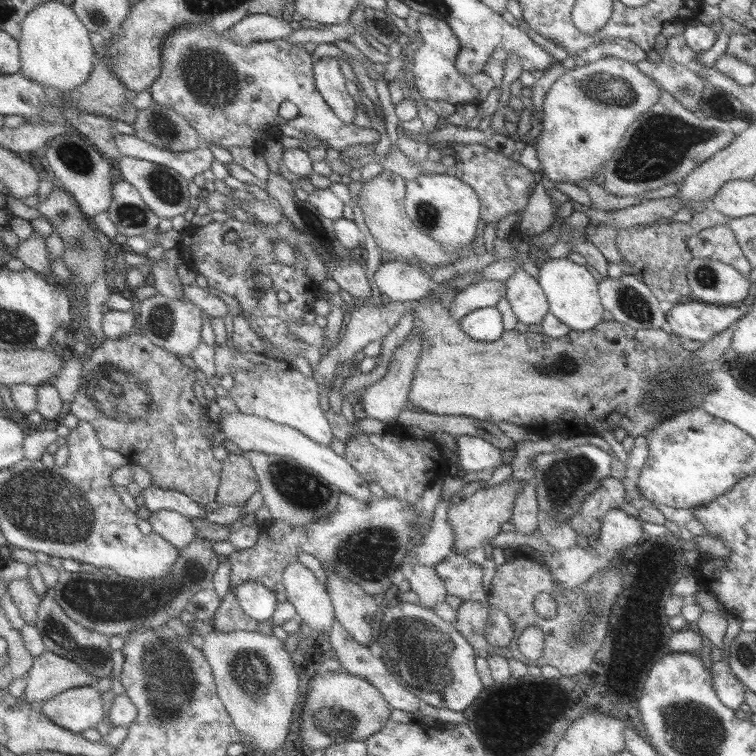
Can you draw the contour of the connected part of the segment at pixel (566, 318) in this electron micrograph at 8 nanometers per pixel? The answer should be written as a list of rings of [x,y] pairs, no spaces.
[[[562,257],[547,259],[539,268],[538,282],[549,304],[549,313],[563,322],[570,330],[584,332],[592,330],[603,321],[604,310],[597,289],[598,282],[584,267]]]

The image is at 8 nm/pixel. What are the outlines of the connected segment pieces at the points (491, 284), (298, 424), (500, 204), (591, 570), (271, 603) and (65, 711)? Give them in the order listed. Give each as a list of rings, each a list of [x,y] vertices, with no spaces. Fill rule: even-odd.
[[[478,280],[453,295],[450,312],[456,320],[461,320],[473,310],[495,307],[504,295],[504,283],[495,280]]]
[[[226,343],[222,346],[215,345],[215,364],[218,375],[224,377],[225,374],[229,374],[234,378],[234,386],[228,396],[236,402],[236,406],[243,414],[258,416],[277,424],[296,428],[310,439],[328,447],[337,440],[326,411],[324,412],[320,404],[321,388],[314,377],[308,377],[306,373],[296,369],[292,363],[279,360],[279,358],[268,357],[265,353],[239,352],[234,346],[233,348],[235,351]]]
[[[451,142],[451,148],[456,154],[454,176],[467,182],[478,193],[479,199],[483,203],[485,224],[498,222],[512,214],[521,216],[536,185],[532,179],[533,172],[530,172],[520,162],[514,161],[502,153],[495,152],[482,144],[463,145]],[[516,178],[518,178],[518,182],[516,182]]]
[[[620,509],[610,510],[600,521],[600,536],[596,537],[596,544],[592,544],[592,547],[575,546],[570,549],[555,550],[552,555],[542,552],[547,562],[546,568],[563,588],[573,590],[579,584],[586,582],[595,572],[615,562],[616,557],[621,555],[625,548],[637,545],[643,533],[639,519]]]
[[[250,581],[234,588],[242,608],[258,620],[269,621],[278,610],[280,597],[272,588],[256,581]]]
[[[94,685],[72,688],[50,699],[41,708],[56,724],[80,734],[98,728],[106,716],[102,694]]]

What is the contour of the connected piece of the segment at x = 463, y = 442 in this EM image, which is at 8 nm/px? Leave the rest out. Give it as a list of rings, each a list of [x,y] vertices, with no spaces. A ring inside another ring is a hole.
[[[460,436],[456,440],[464,473],[495,470],[503,465],[502,451],[490,441],[474,436]]]

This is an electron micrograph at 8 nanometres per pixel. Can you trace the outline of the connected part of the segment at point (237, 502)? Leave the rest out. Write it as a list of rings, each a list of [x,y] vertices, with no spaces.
[[[232,453],[223,463],[223,478],[215,506],[245,507],[261,488],[255,465],[245,453]]]

